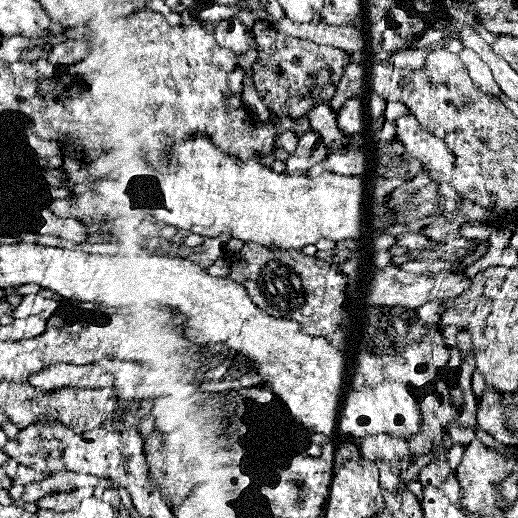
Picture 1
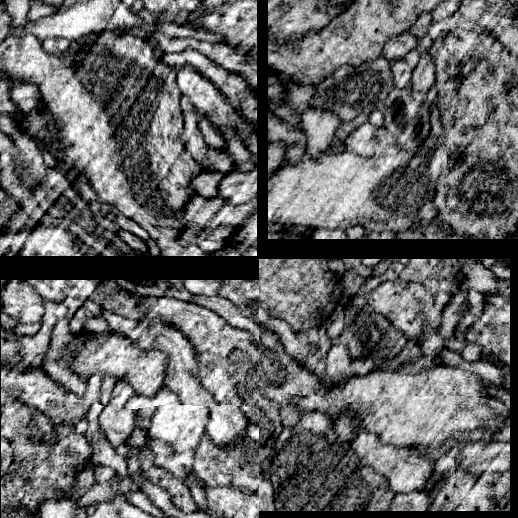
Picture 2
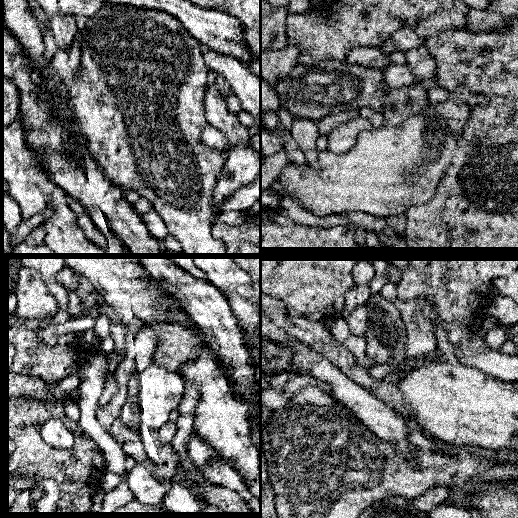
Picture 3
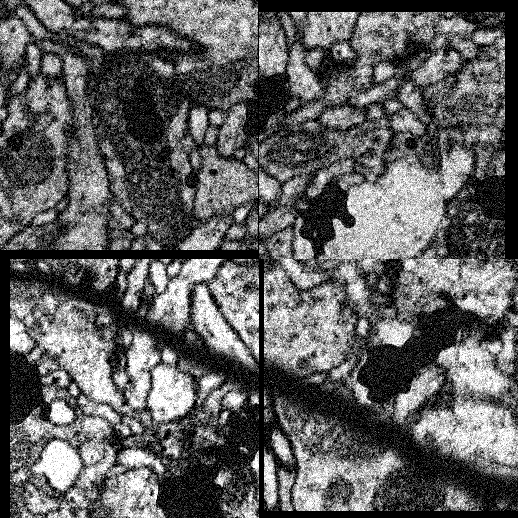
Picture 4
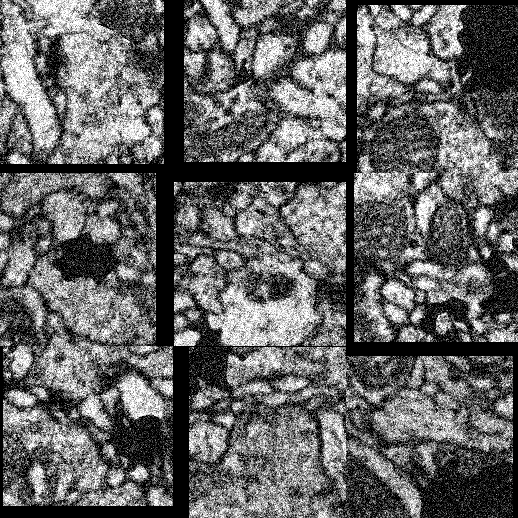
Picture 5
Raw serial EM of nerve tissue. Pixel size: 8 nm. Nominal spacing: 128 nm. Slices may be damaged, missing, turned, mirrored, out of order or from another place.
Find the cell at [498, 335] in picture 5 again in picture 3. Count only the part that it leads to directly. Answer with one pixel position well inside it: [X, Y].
[253, 96]

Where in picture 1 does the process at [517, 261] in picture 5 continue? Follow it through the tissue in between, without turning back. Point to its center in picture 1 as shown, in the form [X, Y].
[408, 59]

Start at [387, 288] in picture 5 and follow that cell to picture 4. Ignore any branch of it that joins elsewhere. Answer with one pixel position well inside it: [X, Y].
[198, 120]

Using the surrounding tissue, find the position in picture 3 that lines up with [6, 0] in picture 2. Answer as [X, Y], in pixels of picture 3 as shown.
[16, 9]

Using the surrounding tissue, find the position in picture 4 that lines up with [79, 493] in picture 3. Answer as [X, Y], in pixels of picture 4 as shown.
[83, 463]

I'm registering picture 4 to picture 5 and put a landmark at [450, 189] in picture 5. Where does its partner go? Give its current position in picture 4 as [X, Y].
[279, 57]

